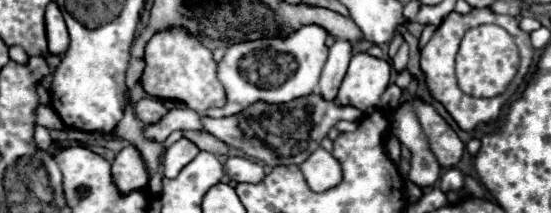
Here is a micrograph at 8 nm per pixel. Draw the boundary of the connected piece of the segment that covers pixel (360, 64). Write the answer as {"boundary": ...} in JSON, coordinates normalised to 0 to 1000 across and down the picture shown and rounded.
{"boundary":[[[646,249],[635,286],[632,343],[617,399],[613,474],[642,493],[657,531],[690,512],[690,446],[708,390],[708,296],[668,249]]]}

